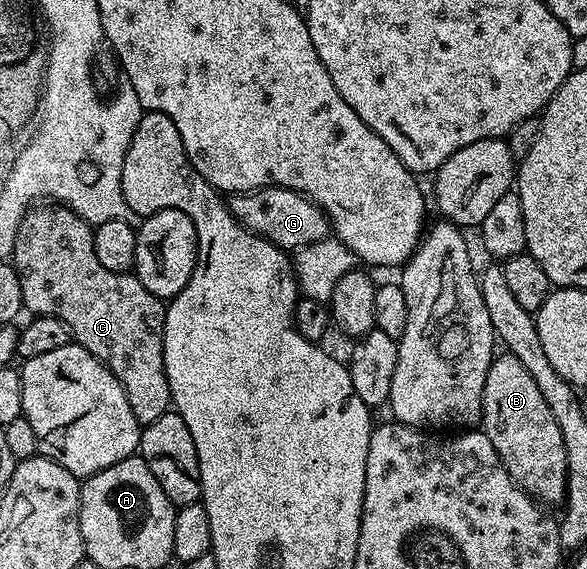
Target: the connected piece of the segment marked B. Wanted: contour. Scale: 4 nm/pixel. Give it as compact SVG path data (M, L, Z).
M508 354L494 355L481 395L479 424L487 438L491 438L491 446L495 446L507 474L511 474L514 482L532 500L545 506L560 505L564 501L569 467L563 434L539 386L535 386L535 378L531 378L519 358Z

